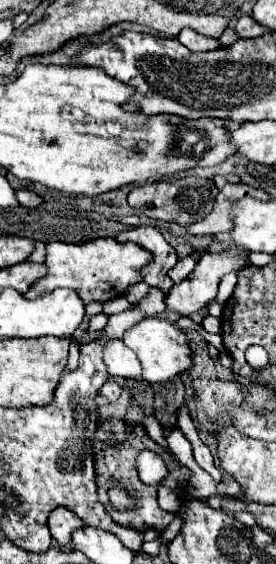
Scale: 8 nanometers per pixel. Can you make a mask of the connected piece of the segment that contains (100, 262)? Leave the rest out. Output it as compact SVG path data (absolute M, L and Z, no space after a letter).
M94 239L88 243L72 245L72 243L48 243L46 245L46 269L48 273L42 281L36 281L30 291L24 295L28 299L36 299L56 287L68 287L80 295L84 305L92 301L108 301L120 297L128 285L140 281L140 267L144 267L152 255L138 247L136 243L118 243L116 239Z

